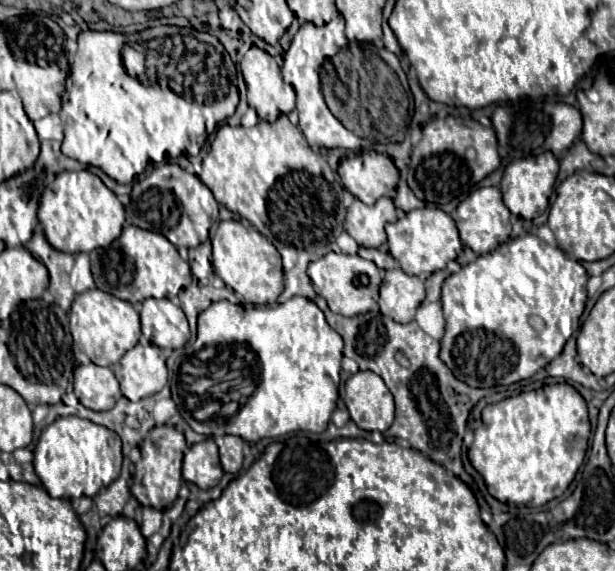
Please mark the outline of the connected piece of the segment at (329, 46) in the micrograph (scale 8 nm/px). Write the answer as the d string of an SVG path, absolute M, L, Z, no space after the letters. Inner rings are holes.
M341 16L331 20L322 27L316 27L310 22L304 23L296 37L290 43L288 53L284 55L284 65L282 65L282 77L286 83L290 83L296 91L296 109L300 111L300 129L306 137L306 141L312 147L340 147L340 149L356 149L362 145L362 139L350 133L326 107L324 95L320 91L320 67L326 59L348 44L348 39L344 34L345 21Z

